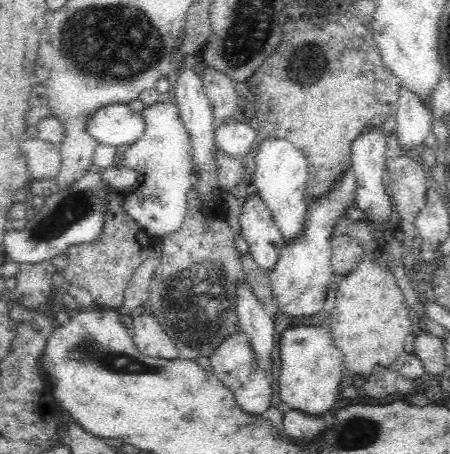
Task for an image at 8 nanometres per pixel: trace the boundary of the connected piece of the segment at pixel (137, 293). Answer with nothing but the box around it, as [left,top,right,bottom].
[118,249,161,315]

